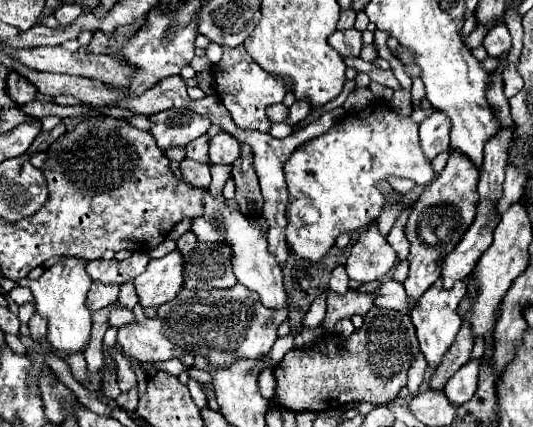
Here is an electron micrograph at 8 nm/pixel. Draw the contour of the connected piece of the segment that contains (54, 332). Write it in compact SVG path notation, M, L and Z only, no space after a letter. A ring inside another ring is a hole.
M63 258L63 262L45 270L39 280L23 278L19 286L31 288L35 296L37 314L47 320L47 342L53 354L59 358L79 354L87 348L91 336L91 312L85 306L89 284L93 282L91 276L85 272L85 262L81 258Z

